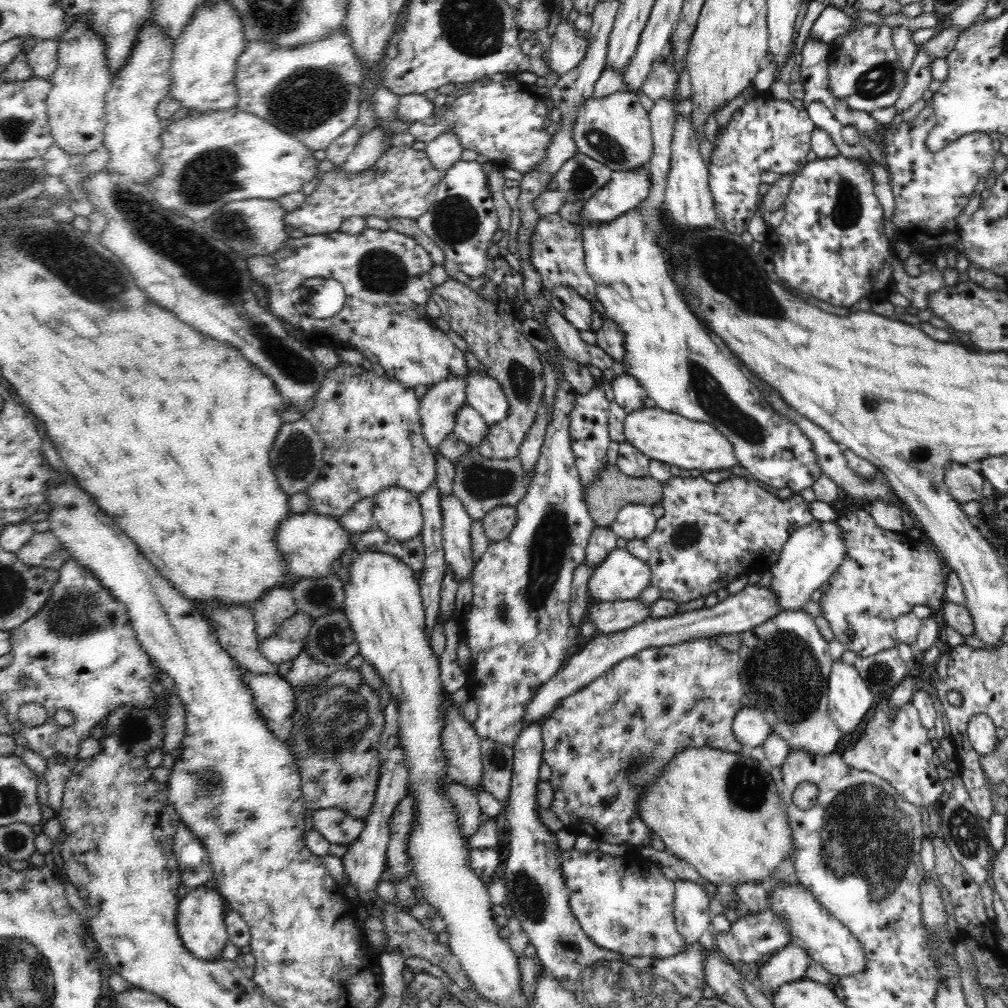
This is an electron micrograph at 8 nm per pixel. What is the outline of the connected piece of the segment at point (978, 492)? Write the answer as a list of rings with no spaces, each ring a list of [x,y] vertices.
[[[950,464],[945,470],[945,482],[958,503],[983,499],[983,479],[972,465]]]

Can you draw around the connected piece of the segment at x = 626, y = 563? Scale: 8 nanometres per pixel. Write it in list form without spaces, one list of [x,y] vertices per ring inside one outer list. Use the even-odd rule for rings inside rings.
[[[616,547],[593,568],[588,577],[588,596],[597,602],[635,600],[648,582],[648,566],[625,548]]]

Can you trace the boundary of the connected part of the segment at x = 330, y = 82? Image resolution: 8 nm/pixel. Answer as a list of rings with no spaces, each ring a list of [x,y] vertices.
[[[344,24],[336,32],[328,32],[326,38],[300,46],[277,46],[262,40],[252,40],[247,42],[246,49],[236,61],[233,82],[238,96],[236,107],[244,112],[252,112],[285,133],[298,137],[313,151],[325,150],[349,126],[356,124],[359,86],[364,74],[366,65],[353,50],[350,34]]]

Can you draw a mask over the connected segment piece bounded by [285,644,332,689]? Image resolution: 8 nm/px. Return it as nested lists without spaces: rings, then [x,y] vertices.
[[[306,644],[302,645],[301,650],[291,661],[292,667],[285,679],[294,689],[306,685],[319,685],[332,668],[310,655],[306,650]]]

